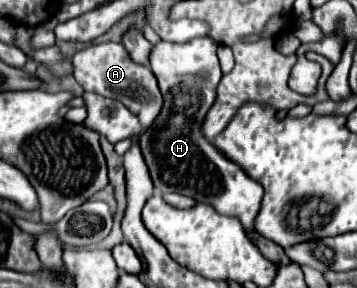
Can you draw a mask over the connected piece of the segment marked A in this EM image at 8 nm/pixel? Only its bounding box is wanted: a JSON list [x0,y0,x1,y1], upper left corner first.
[71,42,163,128]

